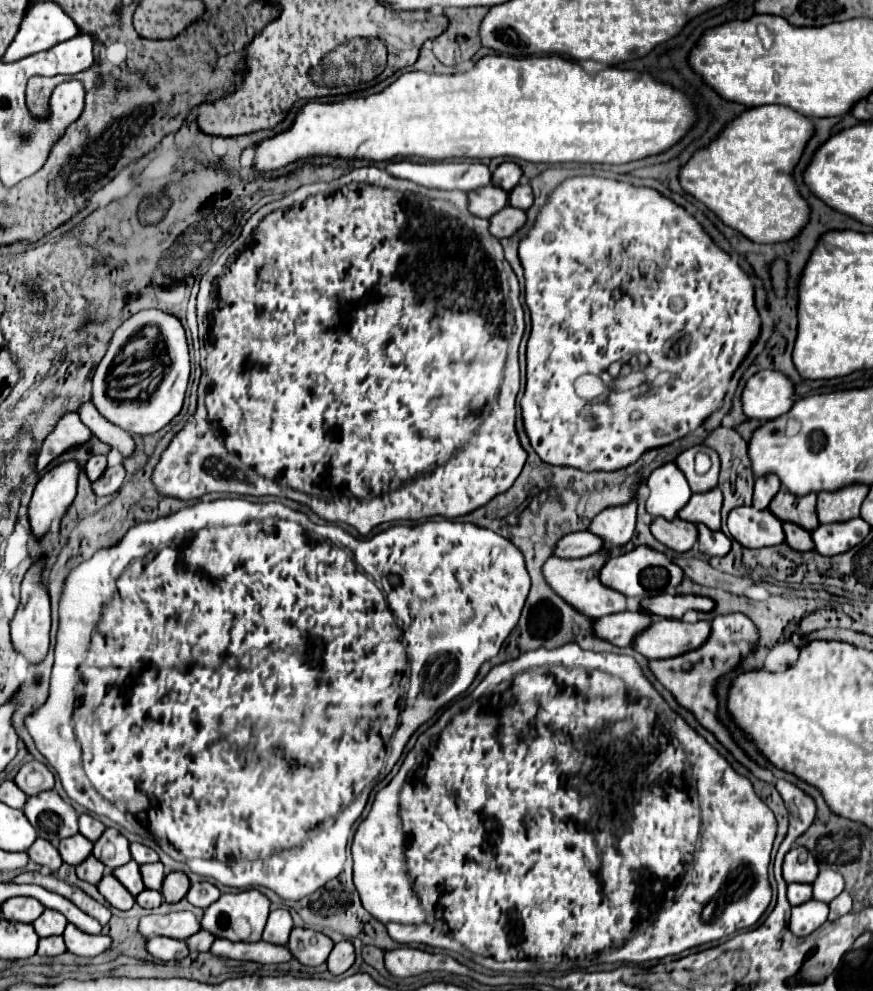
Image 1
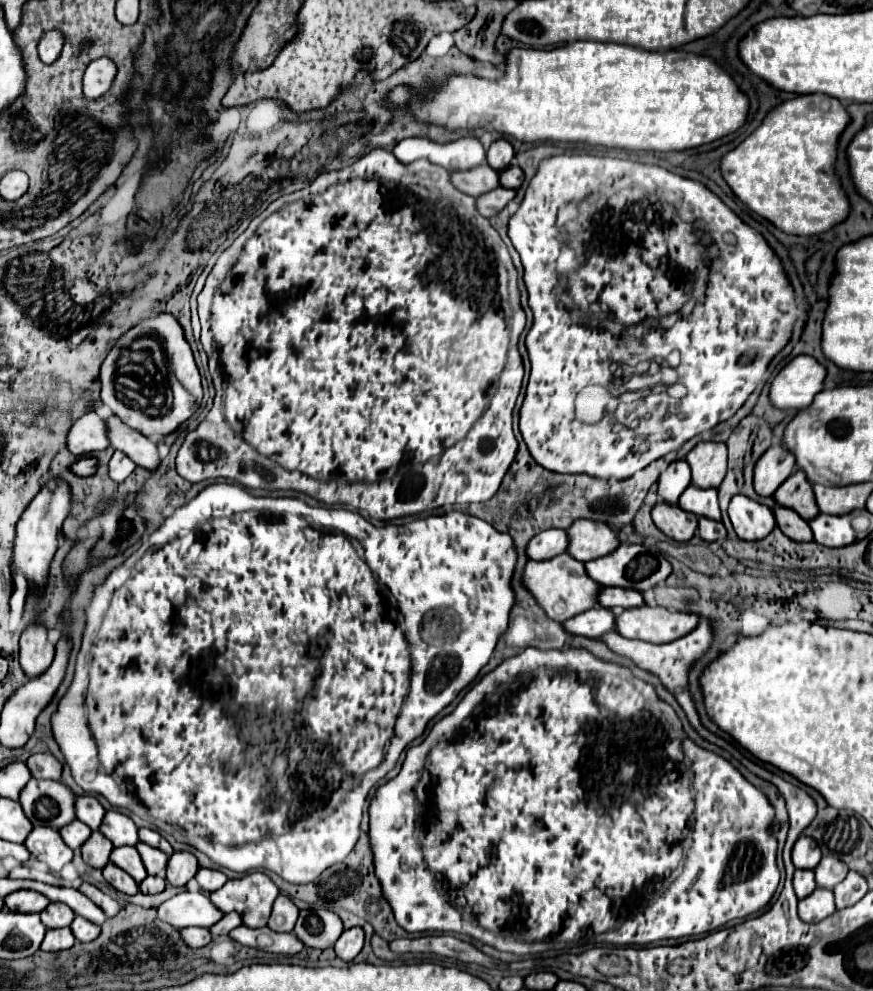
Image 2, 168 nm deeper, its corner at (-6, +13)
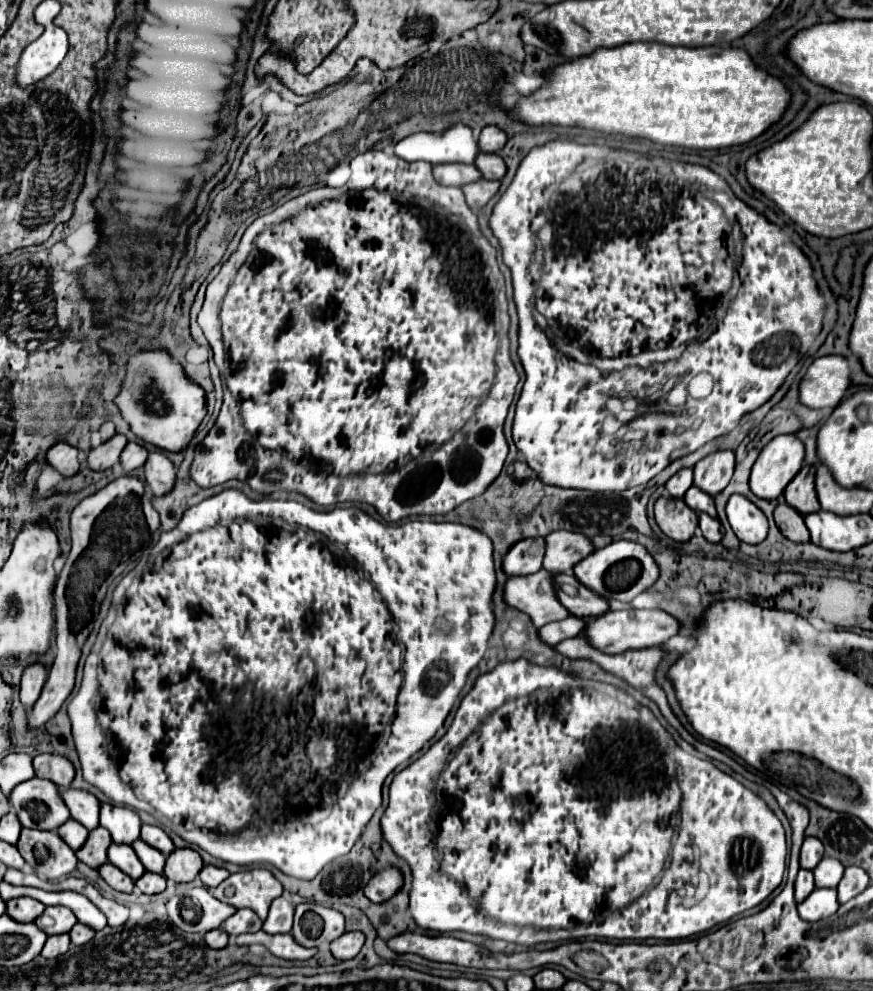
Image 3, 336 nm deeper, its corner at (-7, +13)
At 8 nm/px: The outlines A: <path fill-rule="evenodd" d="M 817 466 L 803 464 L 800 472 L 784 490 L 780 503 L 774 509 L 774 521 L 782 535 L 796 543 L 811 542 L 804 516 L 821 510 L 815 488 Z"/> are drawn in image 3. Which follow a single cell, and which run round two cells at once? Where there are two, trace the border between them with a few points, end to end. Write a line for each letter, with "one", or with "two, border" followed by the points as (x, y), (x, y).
A: two, border (783, 500), (793, 506), (803, 516)

